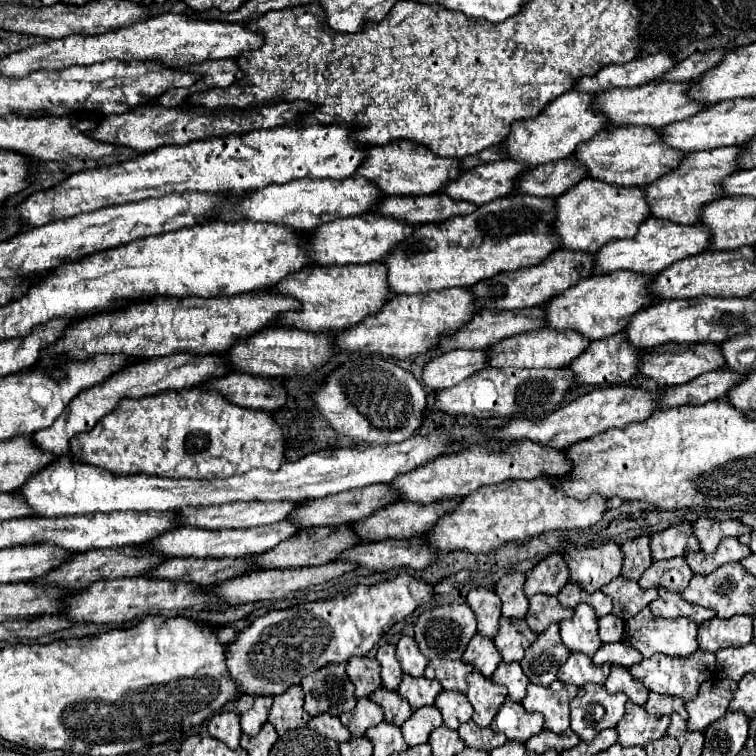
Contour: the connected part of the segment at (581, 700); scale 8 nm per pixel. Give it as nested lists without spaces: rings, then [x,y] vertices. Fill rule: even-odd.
[[[584,685],[580,687],[576,699],[570,703],[570,719],[572,731],[584,741],[592,743],[592,739],[608,727],[616,727],[616,723],[624,715],[624,705],[628,697],[624,693],[608,695],[604,687]]]

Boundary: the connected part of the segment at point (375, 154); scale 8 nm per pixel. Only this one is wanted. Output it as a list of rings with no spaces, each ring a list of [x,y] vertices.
[[[400,139],[384,147],[366,149],[366,157],[354,175],[372,181],[384,195],[430,195],[440,189],[440,183],[444,183],[444,179],[452,179],[456,171],[460,171],[456,159],[436,157],[430,153],[430,149]]]

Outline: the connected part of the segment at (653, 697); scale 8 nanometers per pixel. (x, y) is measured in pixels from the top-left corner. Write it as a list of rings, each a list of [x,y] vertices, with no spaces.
[[[650,693],[648,703],[644,705],[644,709],[646,709],[648,715],[654,715],[654,717],[678,713],[682,719],[688,719],[688,713],[686,713],[686,709],[684,709],[684,701],[682,701],[682,699],[672,699],[672,697],[668,697],[668,695]]]

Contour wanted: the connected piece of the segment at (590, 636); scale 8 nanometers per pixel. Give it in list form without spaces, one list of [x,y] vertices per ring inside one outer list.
[[[580,605],[574,609],[572,619],[560,623],[560,637],[568,651],[580,651],[588,657],[602,645],[598,637],[598,623],[592,607]]]

